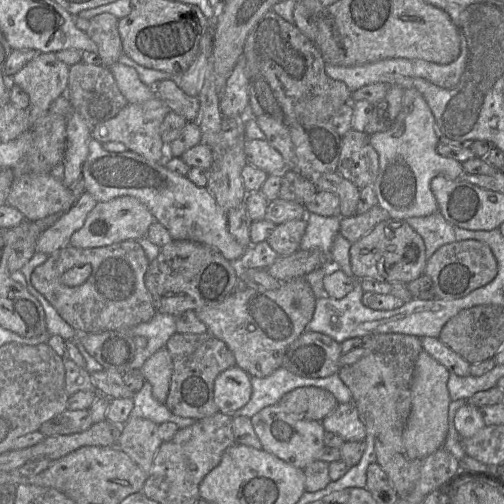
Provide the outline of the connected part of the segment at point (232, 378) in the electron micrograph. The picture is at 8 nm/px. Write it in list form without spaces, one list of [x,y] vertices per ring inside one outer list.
[[[237,365],[221,372],[214,382],[214,401],[219,412],[231,415],[251,399],[250,375]]]

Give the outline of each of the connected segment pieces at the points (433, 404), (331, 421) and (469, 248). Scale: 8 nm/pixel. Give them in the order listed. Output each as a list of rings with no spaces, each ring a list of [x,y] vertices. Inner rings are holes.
[[[422,350],[415,363],[412,379],[411,411],[403,433],[403,446],[410,459],[425,459],[442,448],[448,434],[448,409],[452,401],[447,382],[449,370]]]
[[[353,402],[339,403],[335,410],[321,421],[321,424],[326,432],[339,435],[345,442],[364,441],[366,437],[366,428]]]
[[[468,239],[441,246],[427,259],[424,274],[432,281],[436,298],[462,298],[491,282],[497,272],[497,261],[490,247],[482,241]]]

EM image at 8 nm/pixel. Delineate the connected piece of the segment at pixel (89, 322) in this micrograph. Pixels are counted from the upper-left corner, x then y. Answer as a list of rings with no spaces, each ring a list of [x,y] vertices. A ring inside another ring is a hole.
[[[137,240],[95,248],[67,246],[50,254],[43,264],[36,267],[31,274],[31,282],[76,332],[127,331],[149,321],[157,312],[145,286],[149,263]],[[83,264],[92,267],[89,278],[83,284],[71,287],[61,283],[64,272]]]

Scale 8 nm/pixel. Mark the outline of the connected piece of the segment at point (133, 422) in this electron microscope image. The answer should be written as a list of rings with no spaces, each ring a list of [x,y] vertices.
[[[130,417],[120,427],[117,447],[138,464],[148,476],[154,456],[162,442],[159,425],[148,419]]]

